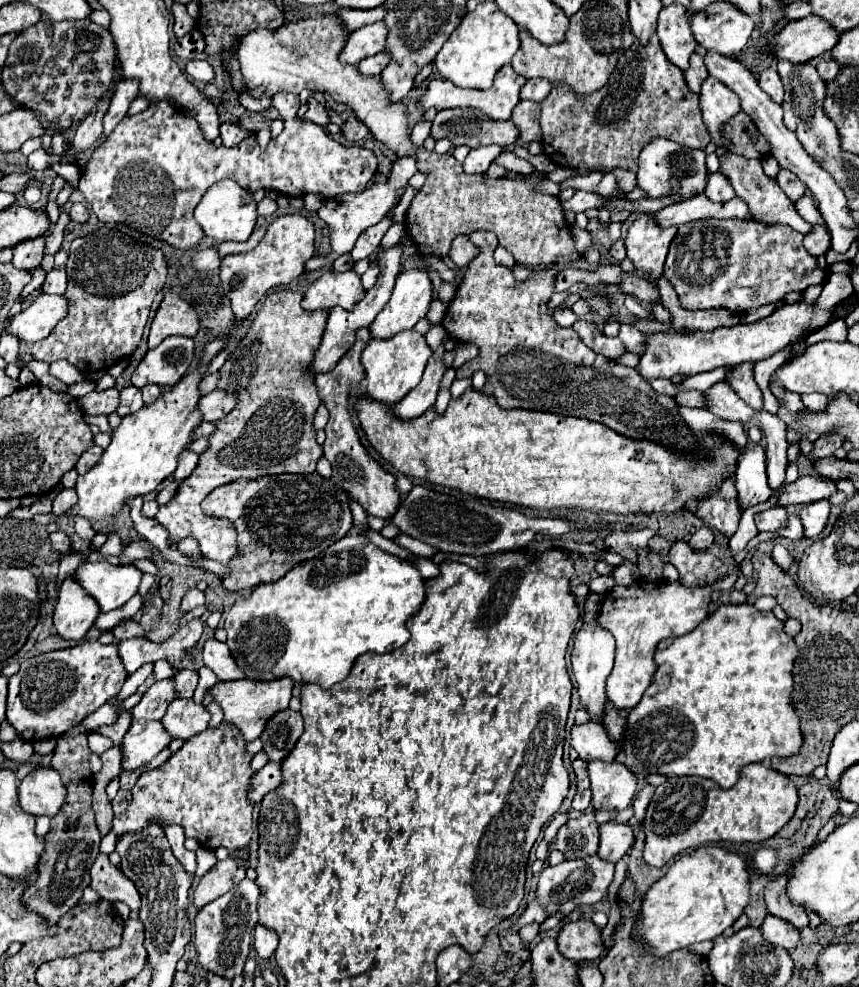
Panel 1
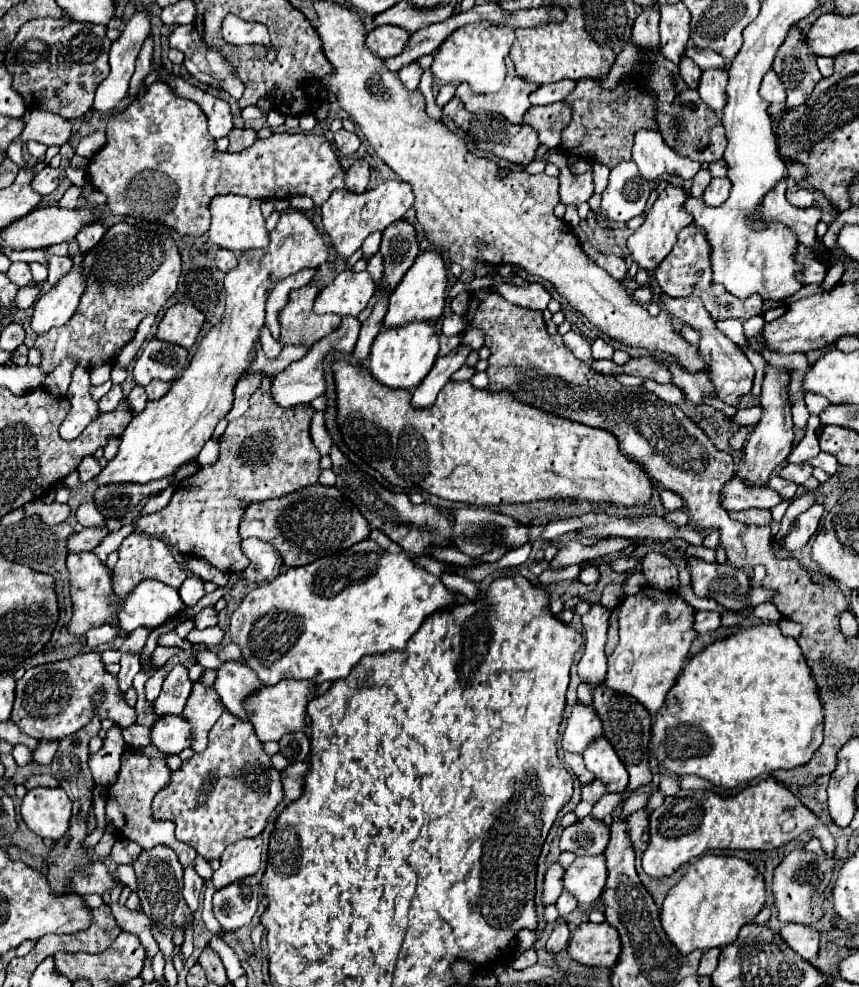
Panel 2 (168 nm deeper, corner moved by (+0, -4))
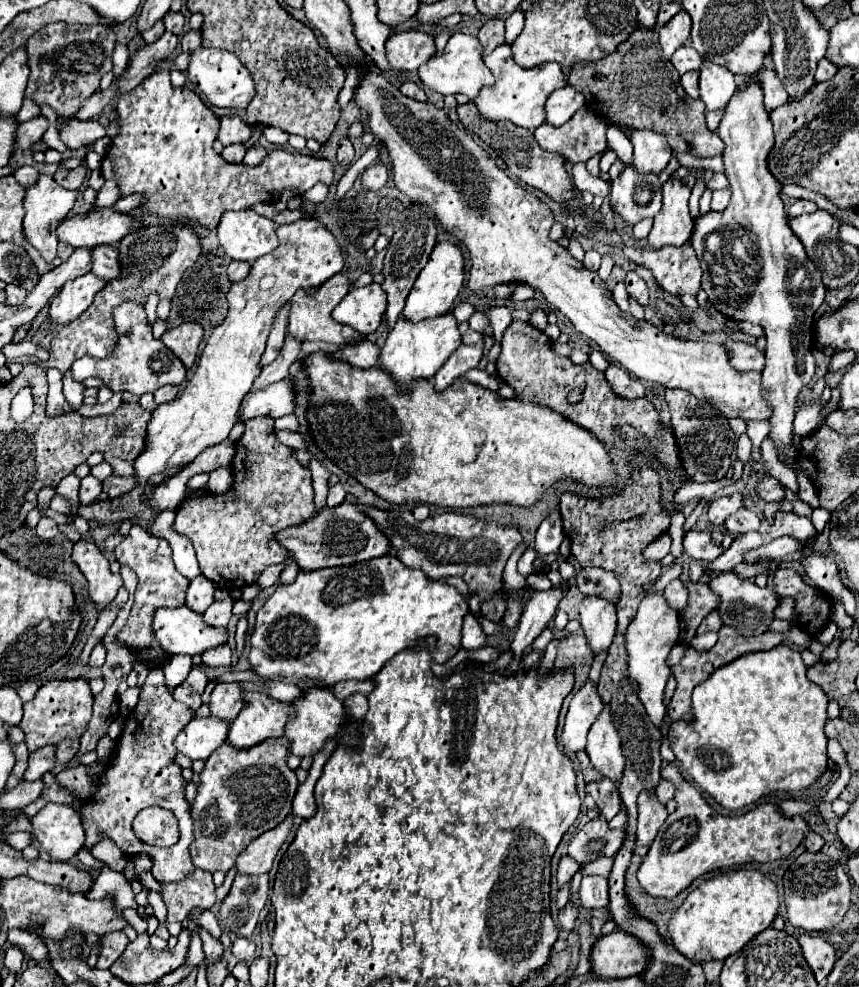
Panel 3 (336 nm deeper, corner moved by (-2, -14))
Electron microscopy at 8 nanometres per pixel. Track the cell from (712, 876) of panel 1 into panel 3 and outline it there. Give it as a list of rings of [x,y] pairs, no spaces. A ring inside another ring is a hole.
[[[752,868],[728,870],[702,882],[688,894],[686,902],[672,916],[668,932],[676,950],[686,958],[698,962],[726,960],[774,922],[778,916],[778,906],[780,894],[768,876]]]

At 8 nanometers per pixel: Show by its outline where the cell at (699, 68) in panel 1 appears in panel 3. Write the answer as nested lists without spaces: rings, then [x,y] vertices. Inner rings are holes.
[[[696,70],[686,72],[680,82],[682,82],[684,92],[686,92],[690,98],[698,98],[698,96],[700,96],[700,94],[698,94],[698,72],[696,72]]]

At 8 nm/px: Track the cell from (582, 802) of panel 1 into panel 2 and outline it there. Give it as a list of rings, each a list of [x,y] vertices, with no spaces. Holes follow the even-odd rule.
[[[592,782],[592,784],[586,784],[582,786],[582,800],[588,800],[590,804],[596,804],[600,800],[600,796],[604,796],[606,790],[604,786],[600,786],[600,782]]]

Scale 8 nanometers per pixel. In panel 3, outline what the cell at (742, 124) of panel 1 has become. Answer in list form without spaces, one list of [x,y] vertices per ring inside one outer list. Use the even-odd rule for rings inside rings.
[[[636,28],[612,54],[598,62],[574,64],[568,82],[576,92],[582,92],[586,104],[614,124],[628,128],[650,128],[662,132],[674,152],[690,152],[694,156],[720,154],[722,140],[710,132],[704,120],[702,100],[686,96],[678,72],[664,58],[654,28]]]

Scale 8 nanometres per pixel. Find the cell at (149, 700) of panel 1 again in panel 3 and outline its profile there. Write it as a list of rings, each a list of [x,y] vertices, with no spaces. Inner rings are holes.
[[[192,668],[190,676],[188,676],[180,686],[174,688],[174,698],[176,698],[178,702],[184,702],[184,704],[186,704],[188,708],[192,708],[192,710],[198,710],[200,704],[202,704],[200,696],[202,696],[206,684],[208,684],[206,674],[204,674],[200,668]]]

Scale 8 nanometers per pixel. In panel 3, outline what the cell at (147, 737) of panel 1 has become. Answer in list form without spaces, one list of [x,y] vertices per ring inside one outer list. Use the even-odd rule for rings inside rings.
[[[194,718],[182,734],[178,734],[176,748],[190,760],[206,760],[228,738],[230,722],[222,718]]]

